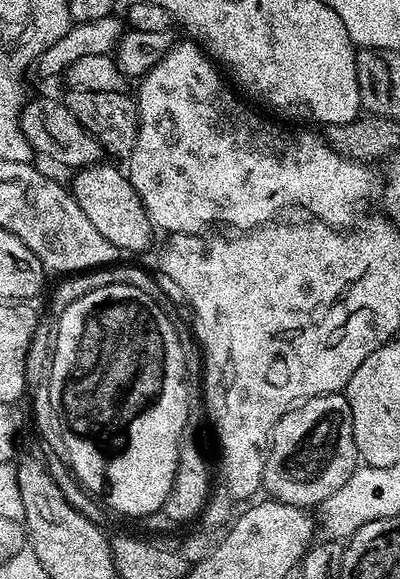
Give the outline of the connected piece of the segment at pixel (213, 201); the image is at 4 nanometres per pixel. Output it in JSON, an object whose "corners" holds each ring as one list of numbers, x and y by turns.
{"corners":[[189,40,173,43,166,58,139,81,140,129,134,150,126,160,126,175,138,198,142,198,153,225,164,234,200,234,211,224,225,224,228,230,251,230,275,221,283,208,305,208,312,215,309,217,321,224,351,229,368,199,381,195,381,173,379,176,371,172,367,163,341,156,319,131,291,132,247,108,224,85,216,73,217,65,205,55,201,45]]}

